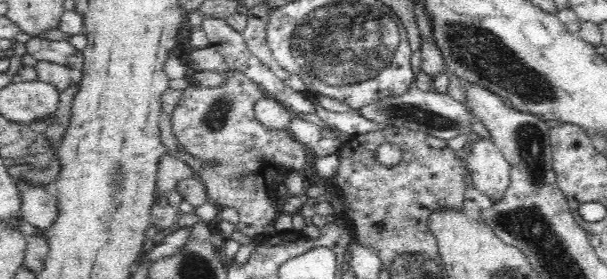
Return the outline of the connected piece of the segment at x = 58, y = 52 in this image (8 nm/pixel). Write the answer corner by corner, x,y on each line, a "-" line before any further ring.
39,37
25,42
26,53
33,55
37,61
49,61
66,65
71,69
82,69
82,52
74,48
68,40
48,40

